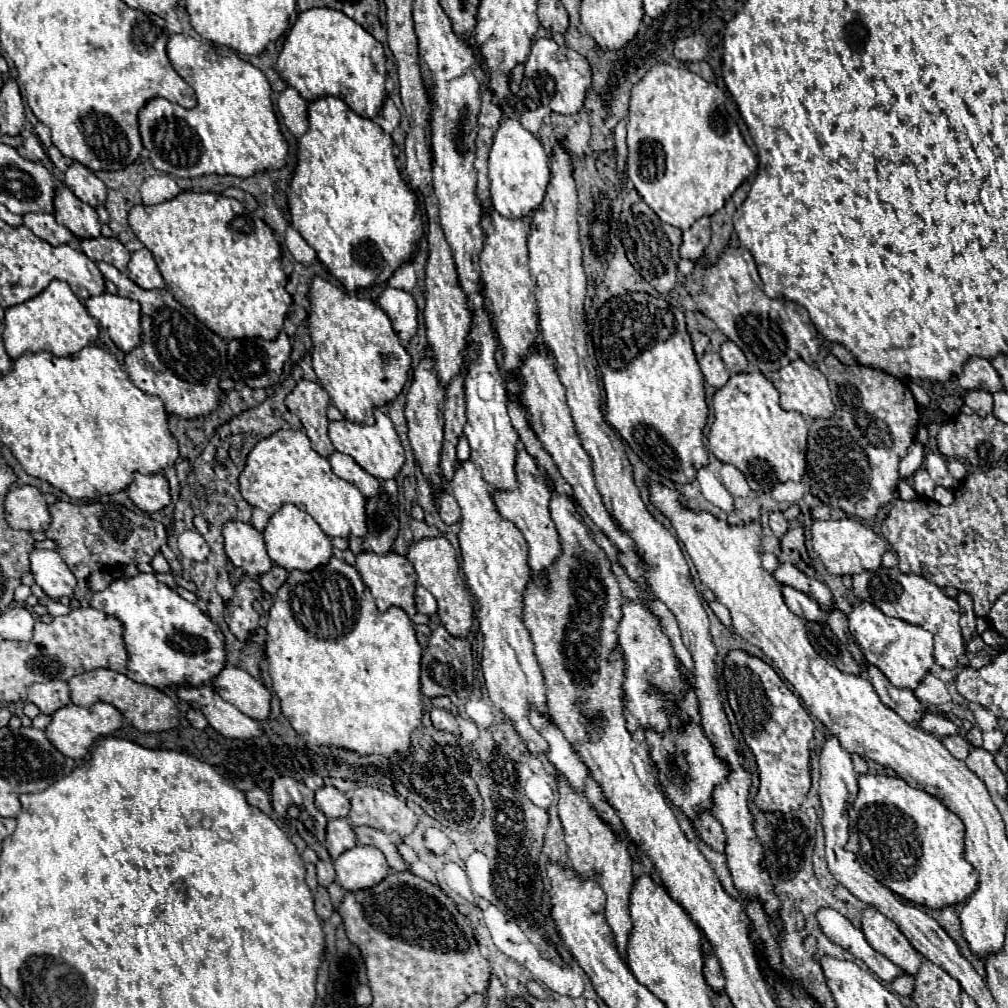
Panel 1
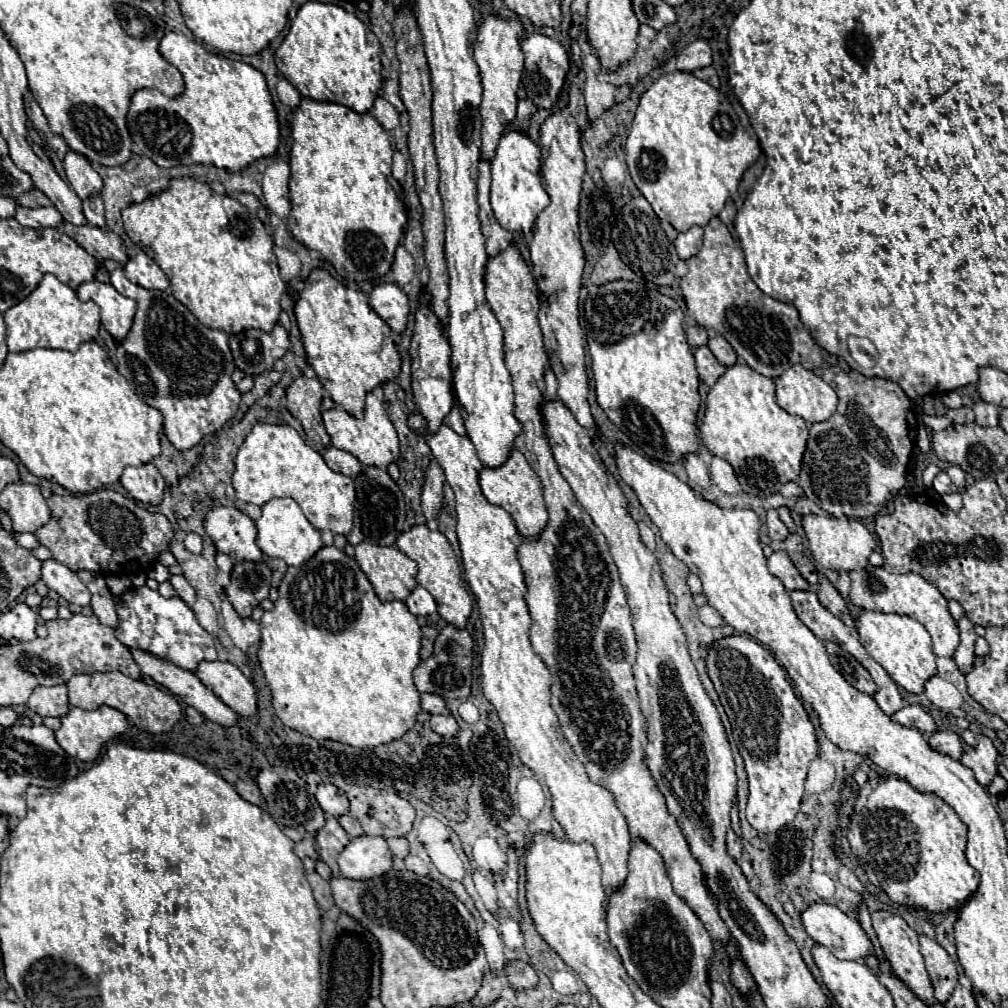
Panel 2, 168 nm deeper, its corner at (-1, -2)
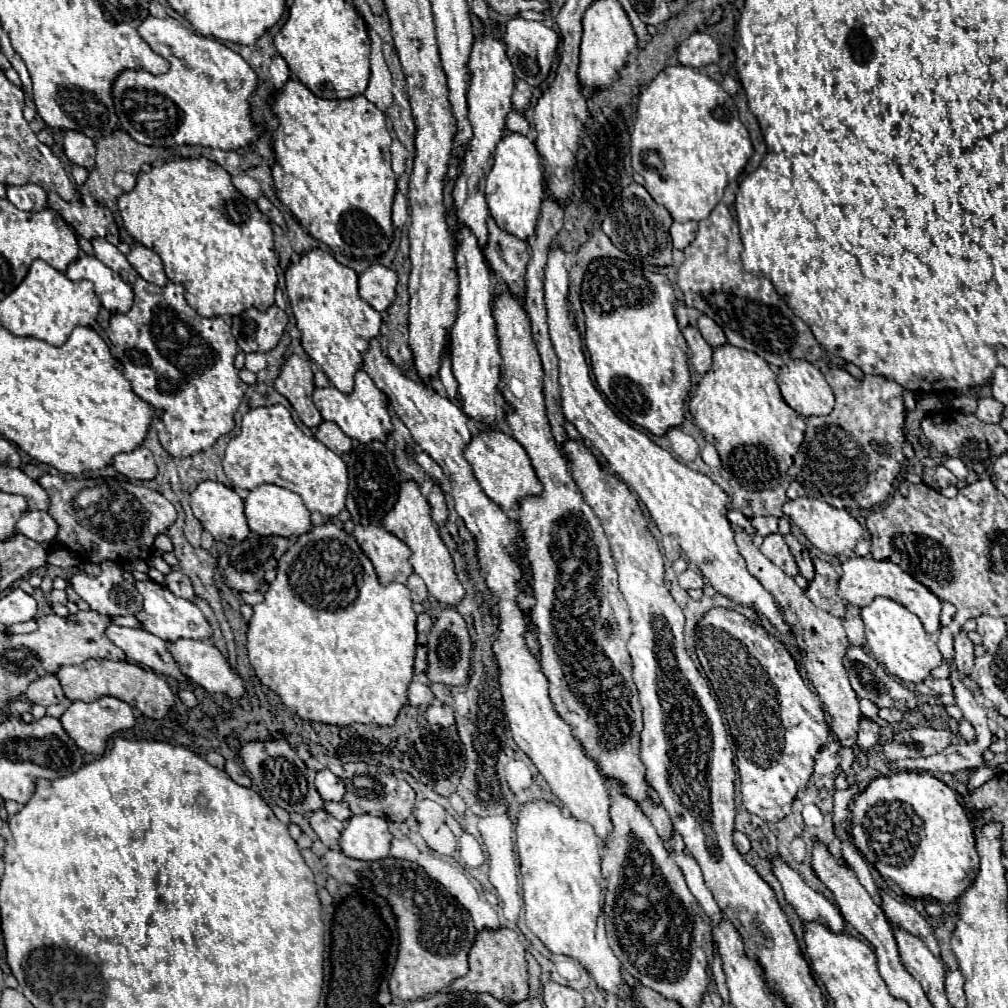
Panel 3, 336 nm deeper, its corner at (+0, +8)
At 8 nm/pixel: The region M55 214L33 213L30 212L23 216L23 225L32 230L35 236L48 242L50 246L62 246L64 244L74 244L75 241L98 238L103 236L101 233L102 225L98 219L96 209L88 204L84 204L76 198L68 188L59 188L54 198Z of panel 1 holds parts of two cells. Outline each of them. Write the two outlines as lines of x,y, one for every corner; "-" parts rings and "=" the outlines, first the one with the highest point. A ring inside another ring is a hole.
59,188
54,198
56,221
70,230
74,241
98,238
102,225
96,209
76,198
68,188
=
30,212
23,216
23,225
52,247
75,242
70,230
58,224
53,214

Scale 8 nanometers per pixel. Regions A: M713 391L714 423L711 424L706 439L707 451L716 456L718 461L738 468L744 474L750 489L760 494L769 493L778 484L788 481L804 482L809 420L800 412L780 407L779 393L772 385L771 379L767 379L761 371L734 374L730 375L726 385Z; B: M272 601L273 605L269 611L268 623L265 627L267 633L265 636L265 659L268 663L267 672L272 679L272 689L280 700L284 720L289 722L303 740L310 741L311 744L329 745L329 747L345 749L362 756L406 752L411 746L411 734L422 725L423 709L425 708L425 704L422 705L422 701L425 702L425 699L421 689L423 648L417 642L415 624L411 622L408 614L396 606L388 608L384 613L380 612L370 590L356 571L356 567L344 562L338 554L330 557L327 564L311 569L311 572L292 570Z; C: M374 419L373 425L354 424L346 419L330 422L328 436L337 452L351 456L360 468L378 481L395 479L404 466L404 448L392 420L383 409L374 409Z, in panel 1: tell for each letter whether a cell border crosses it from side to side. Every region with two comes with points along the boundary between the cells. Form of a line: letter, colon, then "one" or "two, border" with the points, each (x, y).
A: one
B: one
C: one

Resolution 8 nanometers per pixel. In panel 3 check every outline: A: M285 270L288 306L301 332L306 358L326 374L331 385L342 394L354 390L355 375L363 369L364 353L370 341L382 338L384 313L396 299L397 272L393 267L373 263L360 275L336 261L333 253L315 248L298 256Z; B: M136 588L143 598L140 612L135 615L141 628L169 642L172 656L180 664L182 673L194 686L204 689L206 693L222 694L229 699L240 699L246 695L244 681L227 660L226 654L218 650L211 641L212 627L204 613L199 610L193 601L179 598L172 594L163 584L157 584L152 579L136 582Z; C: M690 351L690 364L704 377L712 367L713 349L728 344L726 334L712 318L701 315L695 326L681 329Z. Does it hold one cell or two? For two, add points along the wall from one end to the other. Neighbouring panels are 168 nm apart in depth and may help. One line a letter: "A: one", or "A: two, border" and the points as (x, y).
A: two, border (358, 275), (357, 293), (383, 314)
B: two, border (209, 640), (178, 638), (169, 643)
C: two, border (697, 325), (696, 327), (703, 339), (713, 348)

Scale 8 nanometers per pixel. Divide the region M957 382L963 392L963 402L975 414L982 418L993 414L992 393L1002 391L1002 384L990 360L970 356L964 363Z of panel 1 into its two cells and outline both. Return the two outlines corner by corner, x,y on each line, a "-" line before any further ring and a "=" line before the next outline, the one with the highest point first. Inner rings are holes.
970,356
963,365
962,373
957,377
962,392
980,389
986,392
1002,391
1000,376
990,360
=
974,389
963,392
962,397
963,402
978,416
984,418
993,414
993,396
991,392

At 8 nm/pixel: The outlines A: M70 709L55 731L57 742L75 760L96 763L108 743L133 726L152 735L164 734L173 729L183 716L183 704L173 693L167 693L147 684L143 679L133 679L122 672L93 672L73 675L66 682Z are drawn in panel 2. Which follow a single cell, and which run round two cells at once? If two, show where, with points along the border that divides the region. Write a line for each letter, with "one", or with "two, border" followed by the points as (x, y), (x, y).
A: two, border (70, 707), (89, 710), (99, 705), (109, 705), (118, 709), (131, 725)

